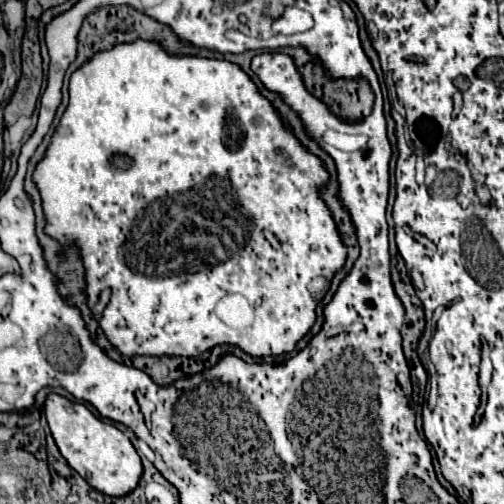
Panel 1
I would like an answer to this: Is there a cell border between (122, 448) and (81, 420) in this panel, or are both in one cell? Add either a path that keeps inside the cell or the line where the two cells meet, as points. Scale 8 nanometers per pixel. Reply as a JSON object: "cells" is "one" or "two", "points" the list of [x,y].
{"cells":"one","points":[[102,434]]}

